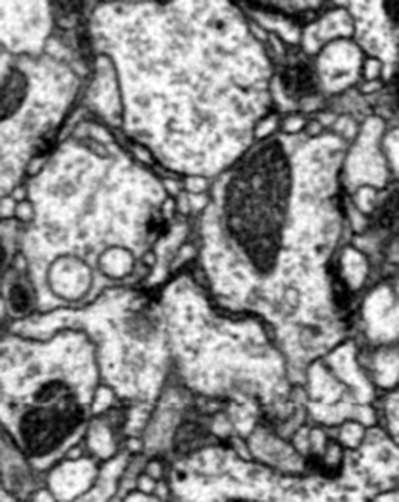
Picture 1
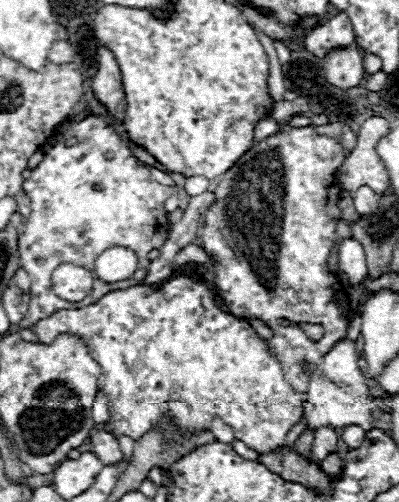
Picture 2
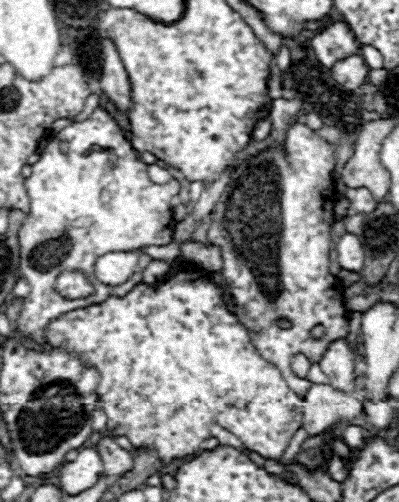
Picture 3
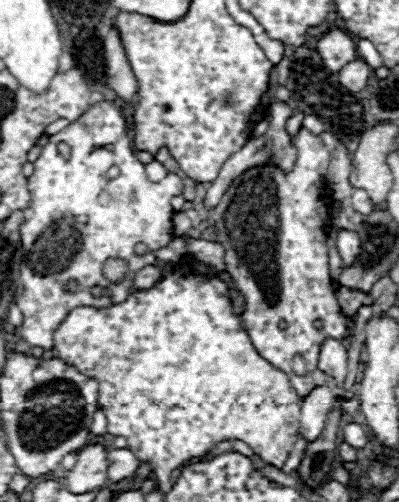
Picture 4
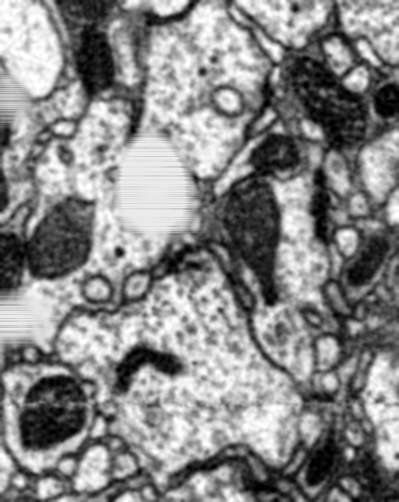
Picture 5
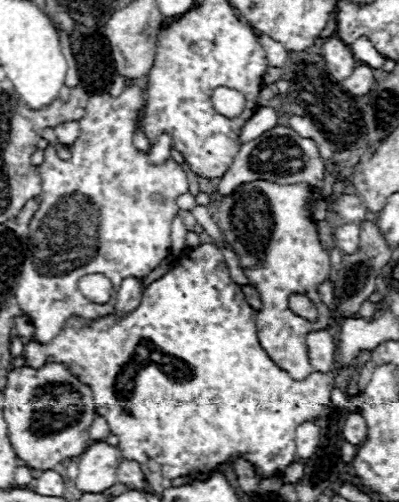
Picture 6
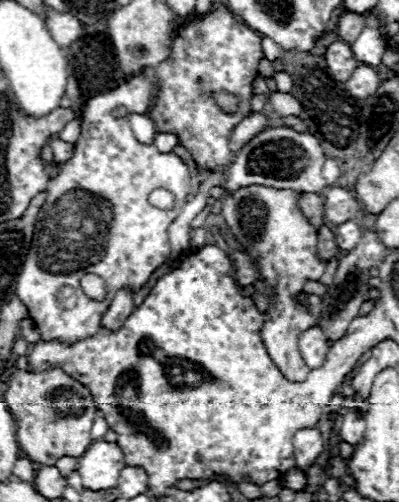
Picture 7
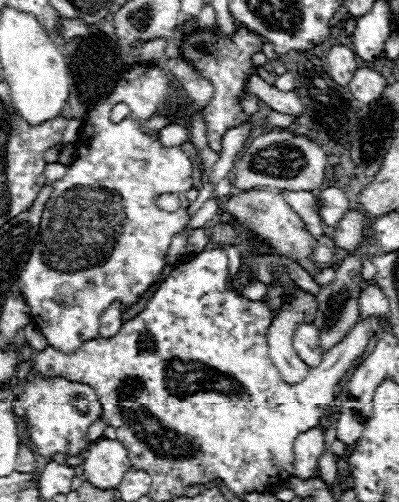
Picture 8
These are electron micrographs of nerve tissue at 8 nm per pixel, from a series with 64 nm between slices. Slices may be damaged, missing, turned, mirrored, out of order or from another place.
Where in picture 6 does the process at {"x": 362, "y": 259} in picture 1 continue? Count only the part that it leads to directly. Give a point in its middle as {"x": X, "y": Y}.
{"x": 347, "y": 237}

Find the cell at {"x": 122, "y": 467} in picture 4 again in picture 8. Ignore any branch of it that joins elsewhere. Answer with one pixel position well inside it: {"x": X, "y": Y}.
{"x": 136, "y": 484}

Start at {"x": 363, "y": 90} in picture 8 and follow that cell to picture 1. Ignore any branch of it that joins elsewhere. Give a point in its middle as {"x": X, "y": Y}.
{"x": 340, "y": 66}

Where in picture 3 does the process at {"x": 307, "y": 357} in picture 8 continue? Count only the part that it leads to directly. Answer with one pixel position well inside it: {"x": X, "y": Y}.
{"x": 338, "y": 362}

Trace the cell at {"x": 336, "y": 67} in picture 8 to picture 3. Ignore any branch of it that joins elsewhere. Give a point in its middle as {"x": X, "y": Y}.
{"x": 336, "y": 42}

